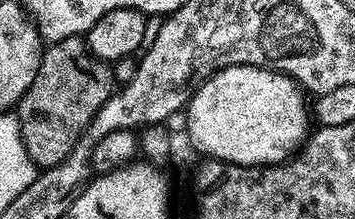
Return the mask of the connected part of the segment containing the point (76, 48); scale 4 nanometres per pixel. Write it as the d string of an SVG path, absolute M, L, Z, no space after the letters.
M74 35L50 44L41 57L33 85L25 89L17 108L19 136L36 168L46 169L64 163L93 117L116 91L112 64L98 59L87 46L86 38Z

